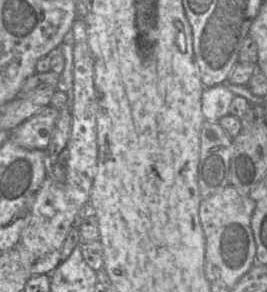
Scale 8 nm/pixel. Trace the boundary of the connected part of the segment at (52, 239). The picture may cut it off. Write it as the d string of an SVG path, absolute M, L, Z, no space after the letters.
M77 17L71 30L73 45L74 77L72 88L72 124L66 145L68 164L64 183L47 176L35 198L30 221L22 230L16 246L22 265L30 276L51 274L61 262L61 249L74 218L81 207L90 203L90 191L97 172L97 111L99 93L95 85L95 58L89 47L86 24Z

